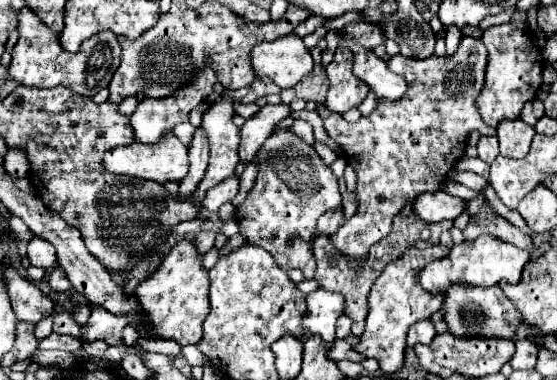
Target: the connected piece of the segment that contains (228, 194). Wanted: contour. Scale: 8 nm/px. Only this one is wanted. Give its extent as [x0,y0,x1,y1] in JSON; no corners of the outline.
[203,175,239,213]

